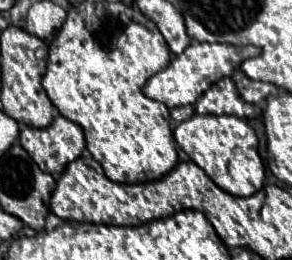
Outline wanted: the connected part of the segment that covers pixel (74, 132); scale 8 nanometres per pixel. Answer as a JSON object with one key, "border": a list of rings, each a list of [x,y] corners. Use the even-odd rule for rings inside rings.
{"border":[[[57,116],[47,128],[21,126],[19,140],[37,166],[55,178],[67,164],[77,160],[85,148],[83,128],[63,116]]]}

